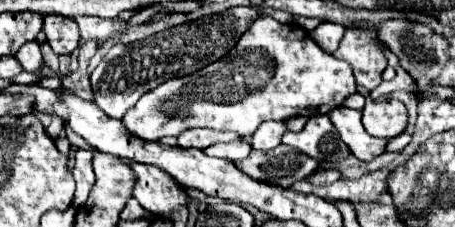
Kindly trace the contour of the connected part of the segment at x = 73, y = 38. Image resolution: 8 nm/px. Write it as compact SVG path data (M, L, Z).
M46 16L44 34L56 54L72 54L80 44L78 24L66 16Z

